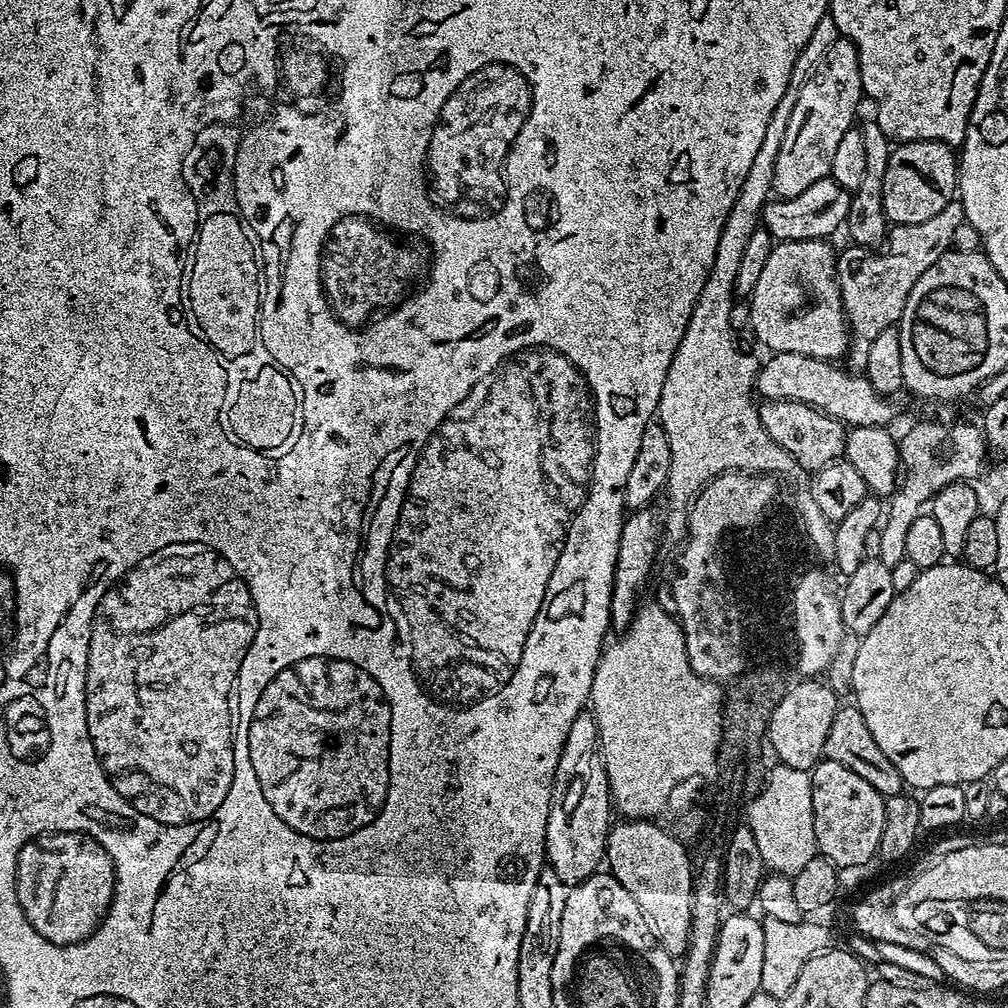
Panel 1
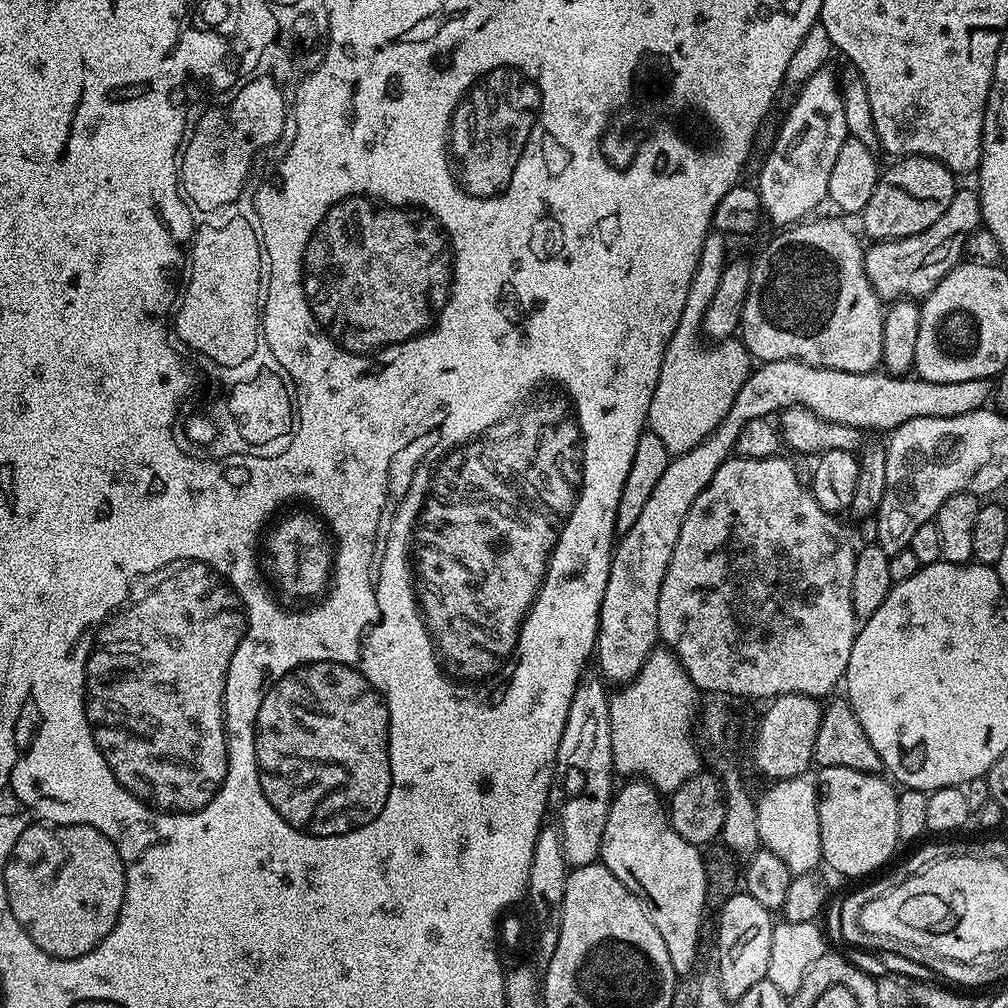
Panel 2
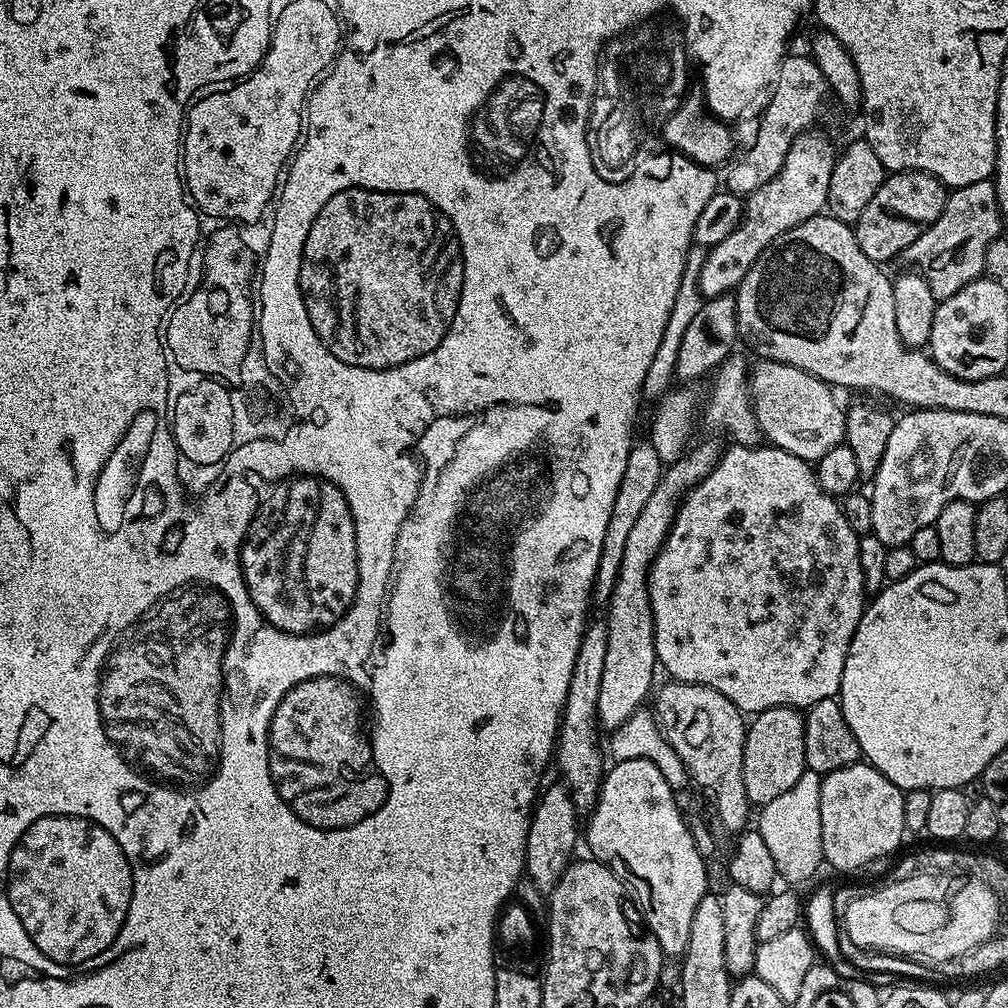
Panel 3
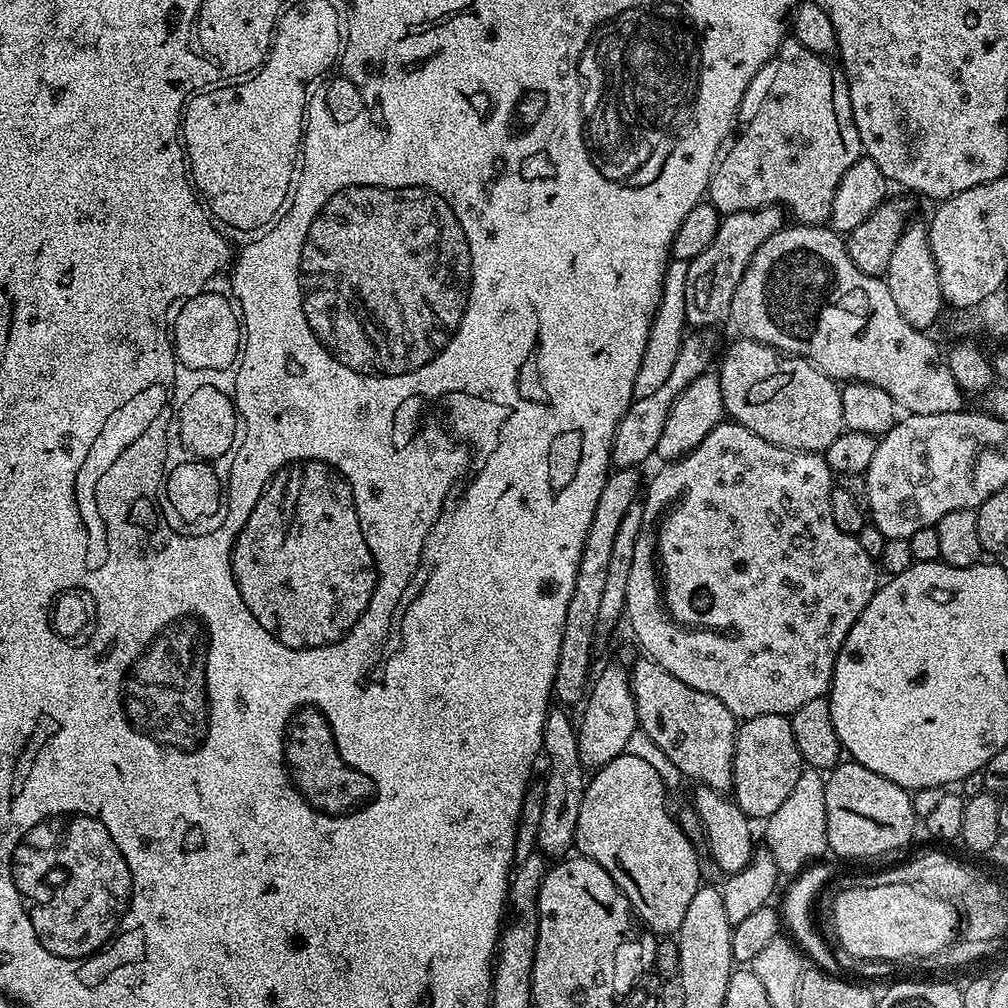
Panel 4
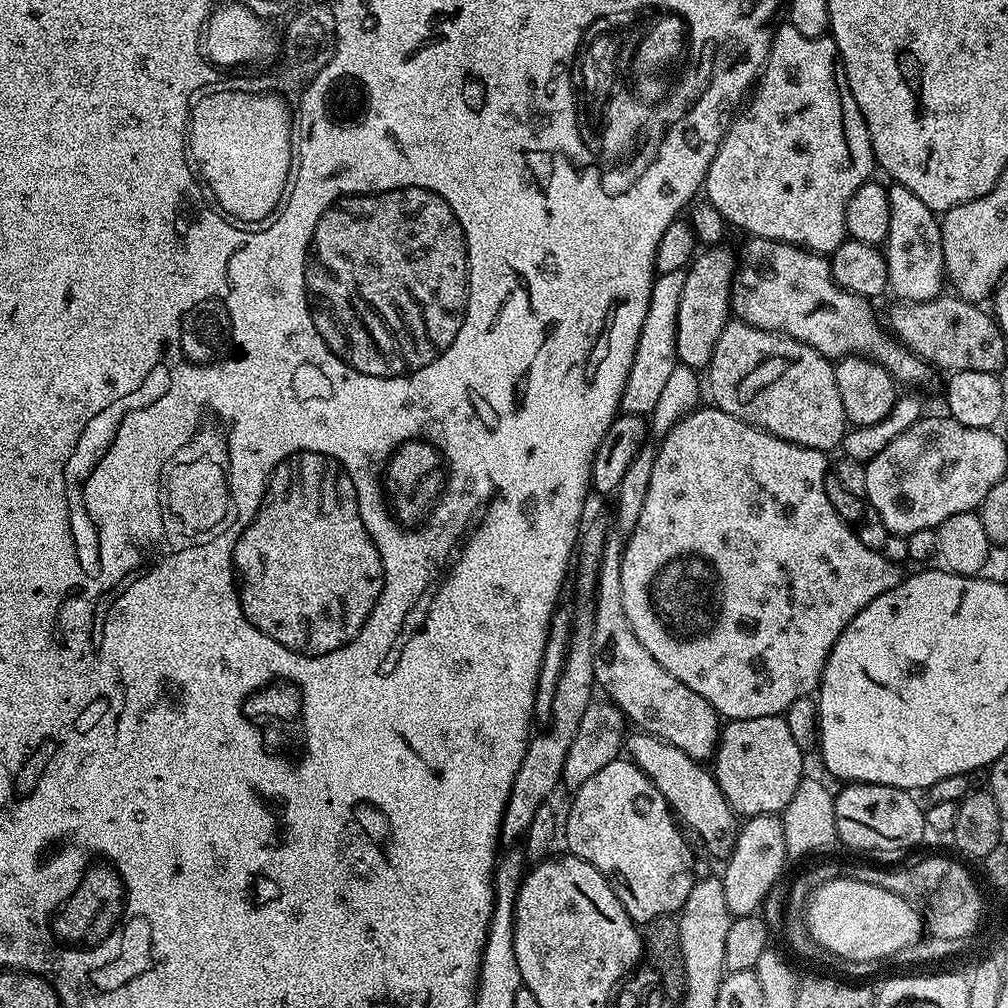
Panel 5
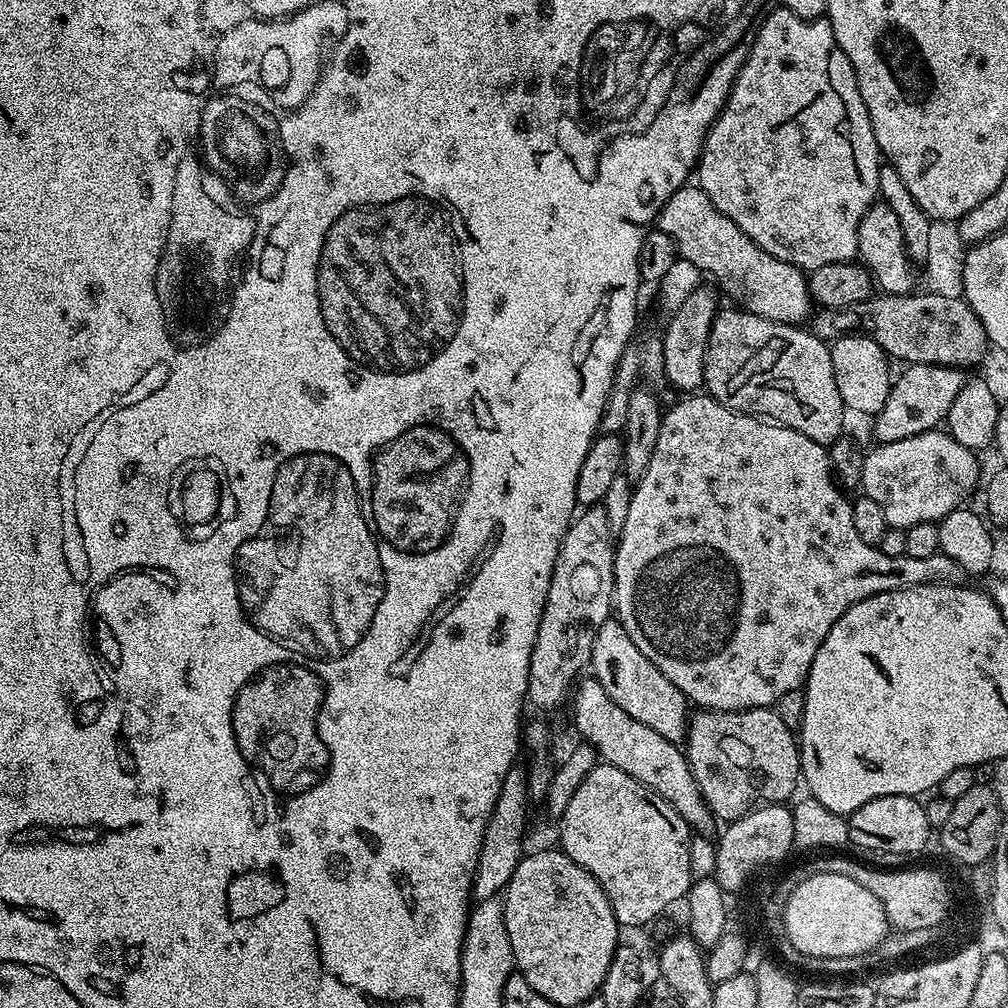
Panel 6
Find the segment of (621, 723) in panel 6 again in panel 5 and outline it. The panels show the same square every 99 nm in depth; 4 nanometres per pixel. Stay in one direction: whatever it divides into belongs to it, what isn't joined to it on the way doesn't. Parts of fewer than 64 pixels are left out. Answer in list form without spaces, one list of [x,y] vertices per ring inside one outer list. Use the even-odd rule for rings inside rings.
[[[633,731],[626,740],[626,756],[637,764],[652,780],[652,784],[666,798],[668,807],[678,817],[681,825],[693,828],[702,838],[705,850],[712,856],[728,857],[736,844],[738,817],[726,802],[718,786],[715,775],[708,772],[701,761],[682,754],[678,746],[670,746],[665,740],[659,740],[648,732]]]

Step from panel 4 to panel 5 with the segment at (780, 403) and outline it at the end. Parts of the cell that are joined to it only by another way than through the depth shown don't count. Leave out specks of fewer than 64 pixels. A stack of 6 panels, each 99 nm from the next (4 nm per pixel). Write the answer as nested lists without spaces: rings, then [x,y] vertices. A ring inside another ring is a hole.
[[[733,319],[716,340],[706,375],[712,396],[711,403],[724,413],[762,428],[772,436],[790,441],[801,448],[830,452],[834,446],[841,445],[848,423],[842,409],[842,398],[838,393],[835,367],[830,363],[829,357],[815,352],[810,346],[788,336],[764,332],[742,320]]]

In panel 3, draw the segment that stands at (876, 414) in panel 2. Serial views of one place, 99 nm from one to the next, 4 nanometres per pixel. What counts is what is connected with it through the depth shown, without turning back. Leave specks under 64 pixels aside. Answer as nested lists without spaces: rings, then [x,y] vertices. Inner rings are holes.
[[[704,440],[694,448],[689,447],[683,454],[675,457],[665,467],[654,494],[646,501],[646,507],[634,522],[626,538],[626,554],[622,554],[622,566],[614,582],[611,600],[607,601],[606,619],[608,622],[608,645],[606,646],[606,666],[602,669],[602,687],[598,693],[598,718],[604,730],[615,730],[626,722],[635,712],[641,711],[644,699],[649,699],[653,691],[652,679],[658,673],[656,647],[654,646],[654,620],[648,593],[648,575],[656,555],[668,537],[672,521],[681,500],[708,477],[710,470],[720,461],[722,447],[716,440]]]

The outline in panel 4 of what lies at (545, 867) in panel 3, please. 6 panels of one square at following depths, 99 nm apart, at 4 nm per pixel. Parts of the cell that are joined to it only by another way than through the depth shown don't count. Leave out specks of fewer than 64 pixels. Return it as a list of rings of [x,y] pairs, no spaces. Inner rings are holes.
[[[560,706],[549,707],[542,730],[544,739],[542,752],[546,760],[548,756],[548,774],[543,777],[545,802],[542,804],[542,820],[538,825],[535,847],[548,858],[564,858],[573,851],[578,826],[578,810],[584,797],[586,783],[586,769],[578,754],[577,729],[574,727],[573,717],[571,720],[563,711],[567,712]]]

